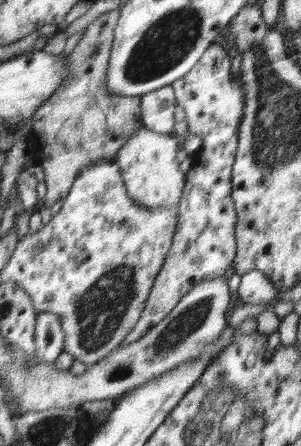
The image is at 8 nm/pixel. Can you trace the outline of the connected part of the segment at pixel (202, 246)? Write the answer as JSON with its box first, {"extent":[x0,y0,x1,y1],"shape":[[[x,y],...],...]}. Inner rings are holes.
{"extent":[121,44,244,346],"shape":[[[220,44],[208,48],[208,57],[192,68],[184,81],[176,80],[173,87],[177,105],[184,108],[187,134],[196,134],[203,139],[195,153],[192,167],[188,171],[188,185],[184,187],[179,201],[179,225],[172,241],[171,252],[166,257],[163,269],[153,285],[147,301],[143,319],[121,346],[142,339],[175,308],[175,305],[208,279],[222,277],[236,255],[234,223],[238,223],[238,211],[234,211],[234,200],[230,196],[232,157],[237,156],[240,123],[244,117],[243,85],[241,79],[232,75],[230,59]]]}

